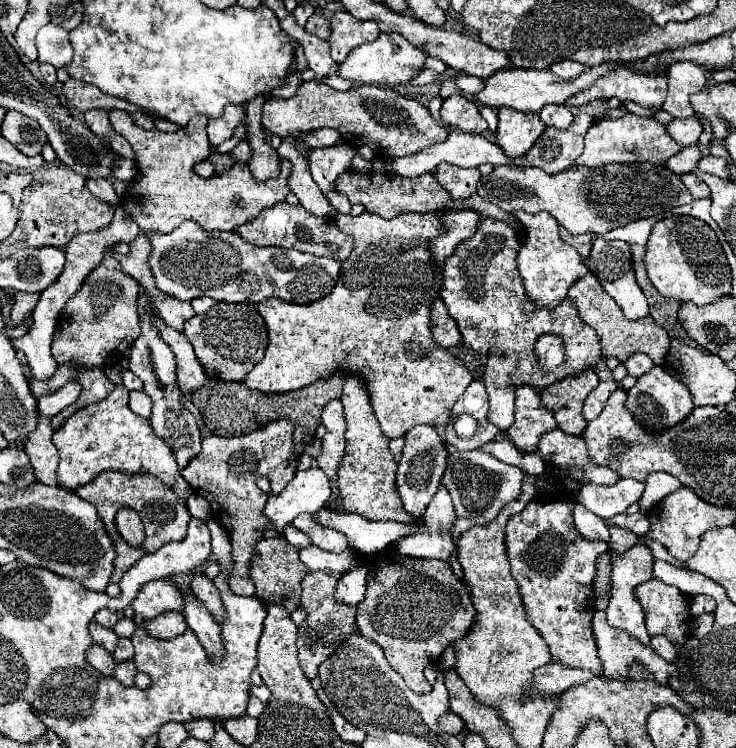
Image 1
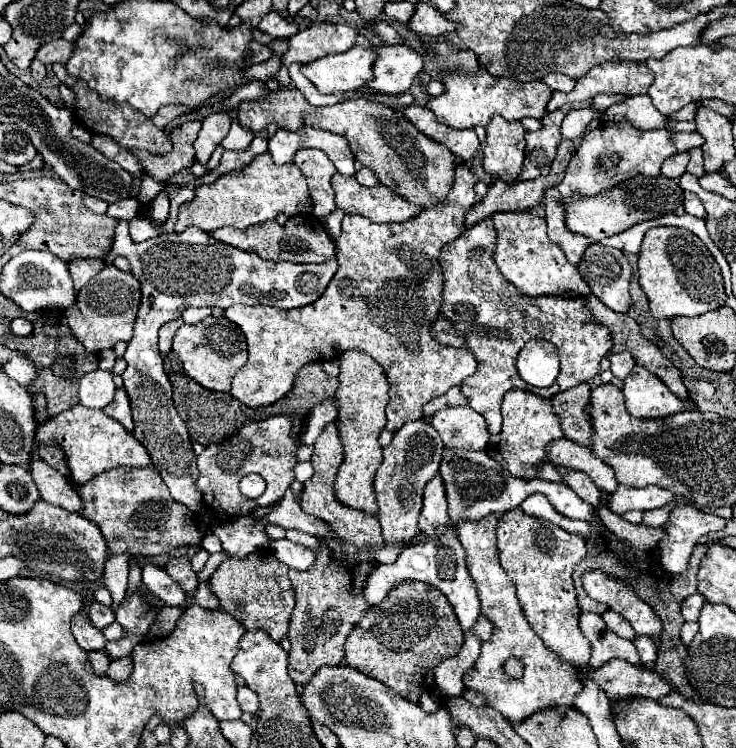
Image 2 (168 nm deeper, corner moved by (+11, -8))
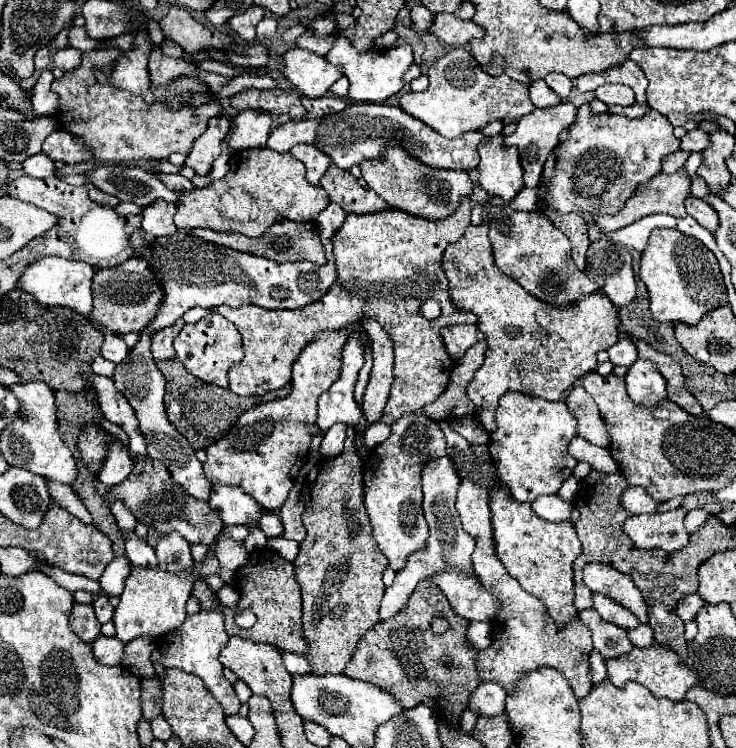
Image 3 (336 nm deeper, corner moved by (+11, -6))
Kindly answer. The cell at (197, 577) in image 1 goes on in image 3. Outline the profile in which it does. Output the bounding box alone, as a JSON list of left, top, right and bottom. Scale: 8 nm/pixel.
[155,532,193,572]

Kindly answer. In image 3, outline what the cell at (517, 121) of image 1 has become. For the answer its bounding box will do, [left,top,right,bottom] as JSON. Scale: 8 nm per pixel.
[477,134,523,202]

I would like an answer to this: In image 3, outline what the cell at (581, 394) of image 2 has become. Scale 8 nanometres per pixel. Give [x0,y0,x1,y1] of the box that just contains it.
[567,386,611,448]

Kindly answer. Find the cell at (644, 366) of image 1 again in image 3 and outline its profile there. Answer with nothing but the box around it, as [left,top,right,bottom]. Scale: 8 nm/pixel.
[609,338,637,366]

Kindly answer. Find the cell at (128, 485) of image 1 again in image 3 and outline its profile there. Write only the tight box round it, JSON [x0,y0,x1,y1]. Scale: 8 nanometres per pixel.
[105,456,225,546]

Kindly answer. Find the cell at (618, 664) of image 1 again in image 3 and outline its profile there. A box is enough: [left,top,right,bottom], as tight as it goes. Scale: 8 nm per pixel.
[579,608,633,658]

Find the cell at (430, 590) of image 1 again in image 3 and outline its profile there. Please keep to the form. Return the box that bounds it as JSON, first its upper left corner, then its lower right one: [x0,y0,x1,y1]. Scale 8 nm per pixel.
[345,580,481,732]

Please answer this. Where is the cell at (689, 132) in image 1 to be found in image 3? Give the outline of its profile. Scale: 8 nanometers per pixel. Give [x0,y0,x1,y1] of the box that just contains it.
[681,128,711,152]

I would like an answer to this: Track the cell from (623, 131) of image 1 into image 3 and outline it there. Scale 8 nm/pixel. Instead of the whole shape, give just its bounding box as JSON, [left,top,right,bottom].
[539,104,679,224]

